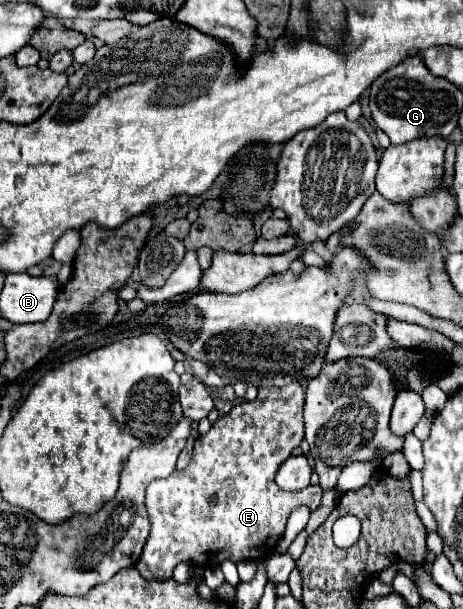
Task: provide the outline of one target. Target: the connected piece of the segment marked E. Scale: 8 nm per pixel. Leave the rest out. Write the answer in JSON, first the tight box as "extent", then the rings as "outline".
{"extent":[136,383,322,581],"outline":[[[290,383],[282,389],[260,389],[258,391],[258,397],[252,401],[252,403],[236,403],[230,413],[226,413],[224,417],[220,417],[212,429],[206,433],[206,435],[198,435],[196,441],[194,441],[194,449],[192,449],[192,457],[190,457],[190,463],[182,469],[182,471],[174,471],[170,477],[166,479],[154,479],[148,489],[146,489],[146,509],[148,509],[148,515],[150,515],[150,521],[152,521],[152,529],[150,529],[150,537],[142,549],[142,555],[136,563],[136,569],[140,571],[140,575],[148,581],[152,579],[170,579],[176,565],[180,563],[190,563],[190,565],[200,565],[200,567],[212,567],[212,565],[220,565],[222,561],[230,559],[234,563],[242,561],[242,559],[250,559],[250,561],[260,561],[260,559],[266,559],[268,555],[274,553],[274,547],[276,547],[276,541],[282,537],[284,533],[284,527],[286,527],[286,521],[292,513],[292,509],[300,507],[300,505],[310,505],[312,511],[318,509],[320,505],[320,499],[322,499],[322,489],[320,487],[314,487],[314,485],[308,485],[306,489],[302,491],[282,491],[276,481],[274,481],[274,475],[278,471],[278,467],[292,455],[292,449],[298,447],[304,439],[304,421],[302,421],[302,409],[304,409],[304,389],[300,383]]]}

